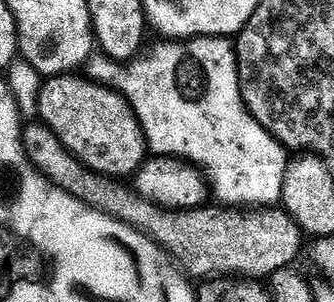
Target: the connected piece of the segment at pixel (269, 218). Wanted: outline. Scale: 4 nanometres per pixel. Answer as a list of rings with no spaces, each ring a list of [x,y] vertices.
[[[24,122],[23,148],[35,170],[62,191],[148,235],[188,276],[223,277],[232,273],[237,277],[267,281],[277,269],[285,269],[296,262],[294,259],[303,247],[305,236],[286,211],[240,209],[235,205],[204,205],[187,210],[162,207],[140,195],[130,182],[94,171],[65,149],[49,125],[34,122]]]

